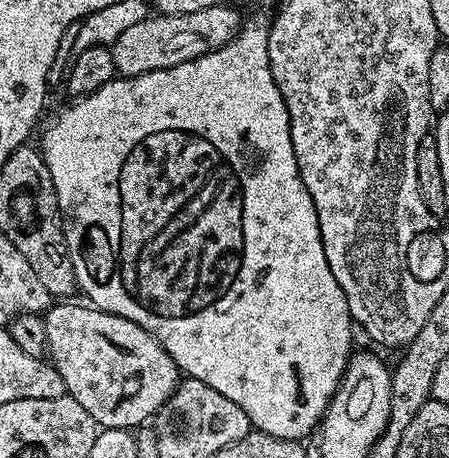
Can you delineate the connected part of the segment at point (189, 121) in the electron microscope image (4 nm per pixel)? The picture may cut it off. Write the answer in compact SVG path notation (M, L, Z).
M265 19L263 21L250 20L247 24L245 21L244 26L239 27L238 35L233 36L227 44L220 46L215 52L205 52L200 58L189 60L180 66L172 66L164 70L152 70L148 74L140 74L139 76L123 76L109 80L107 84L100 86L100 90L87 92L81 98L75 99L78 101L75 104L68 105L47 126L46 133L42 136L42 144L40 143L40 151L42 157L46 159L48 170L52 174L52 182L58 195L58 209L62 211L62 219L65 221L66 251L74 267L74 278L77 287L80 289L80 292L83 292L87 296L83 297L101 312L111 312L120 318L128 318L140 325L144 330L148 330L148 334L156 337L162 349L174 359L174 365L179 370L185 373L189 379L204 382L208 386L212 386L212 390L220 390L220 394L224 394L224 398L229 398L231 402L236 402L236 406L240 406L240 410L244 410L244 414L248 414L251 425L257 431L264 434L272 434L276 438L288 438L289 440L302 442L305 441L305 436L313 428L315 431L321 425L322 418L326 414L326 408L330 404L331 398L334 397L335 390L338 388L338 383L341 382L342 375L346 373L346 365L350 363L352 355L350 343L353 342L354 336L350 333L352 321L346 295L341 286L336 282L336 278L328 266L328 258L324 258L324 242L320 238L320 226L316 218L316 206L312 206L312 198L308 194L308 190L300 178L300 170L296 166L296 154L292 150L292 134L290 133L288 110L284 106L284 98L272 78L272 70L268 62L269 33L270 29Z

